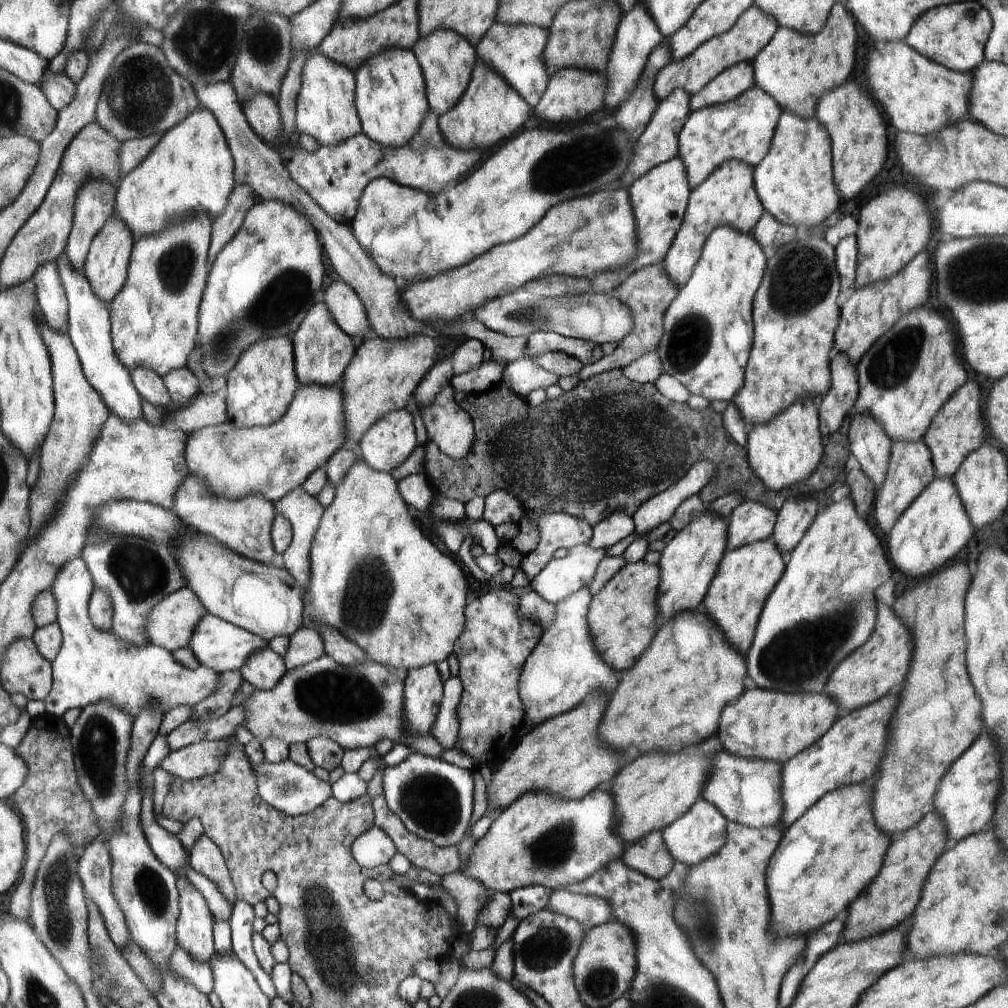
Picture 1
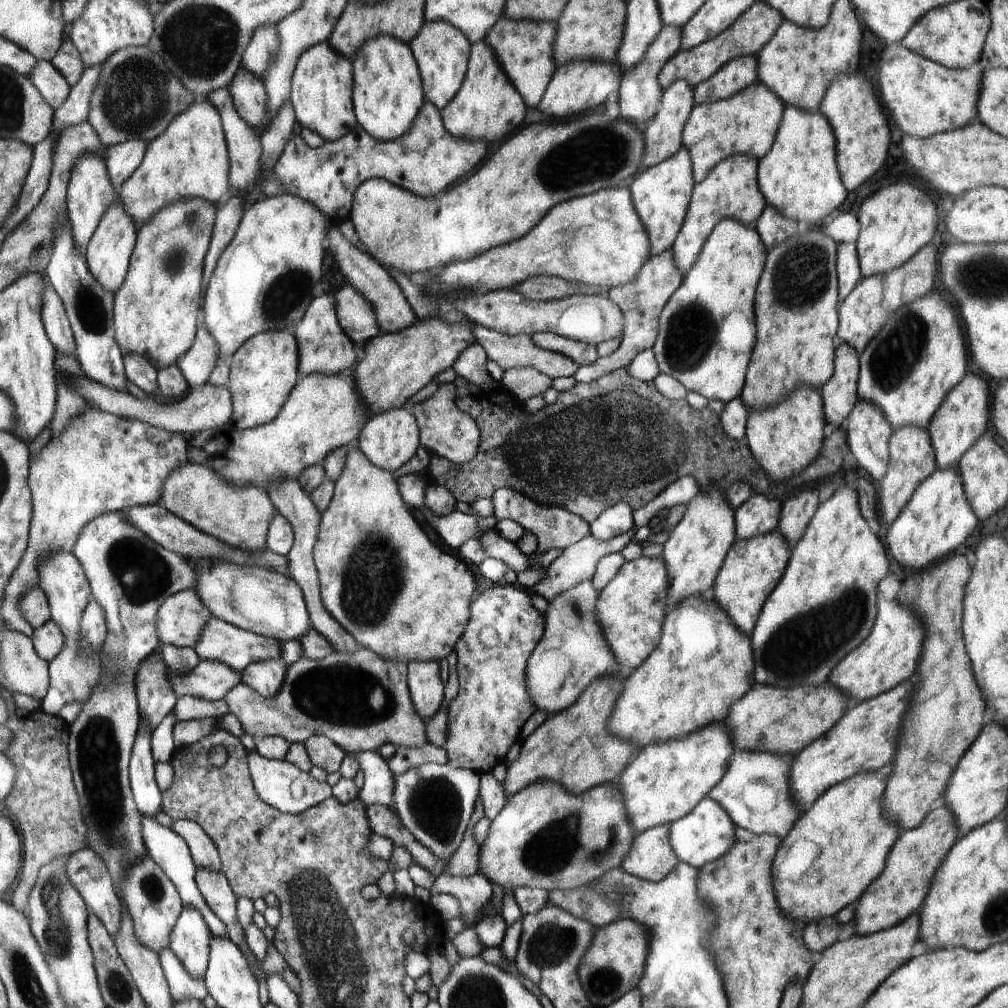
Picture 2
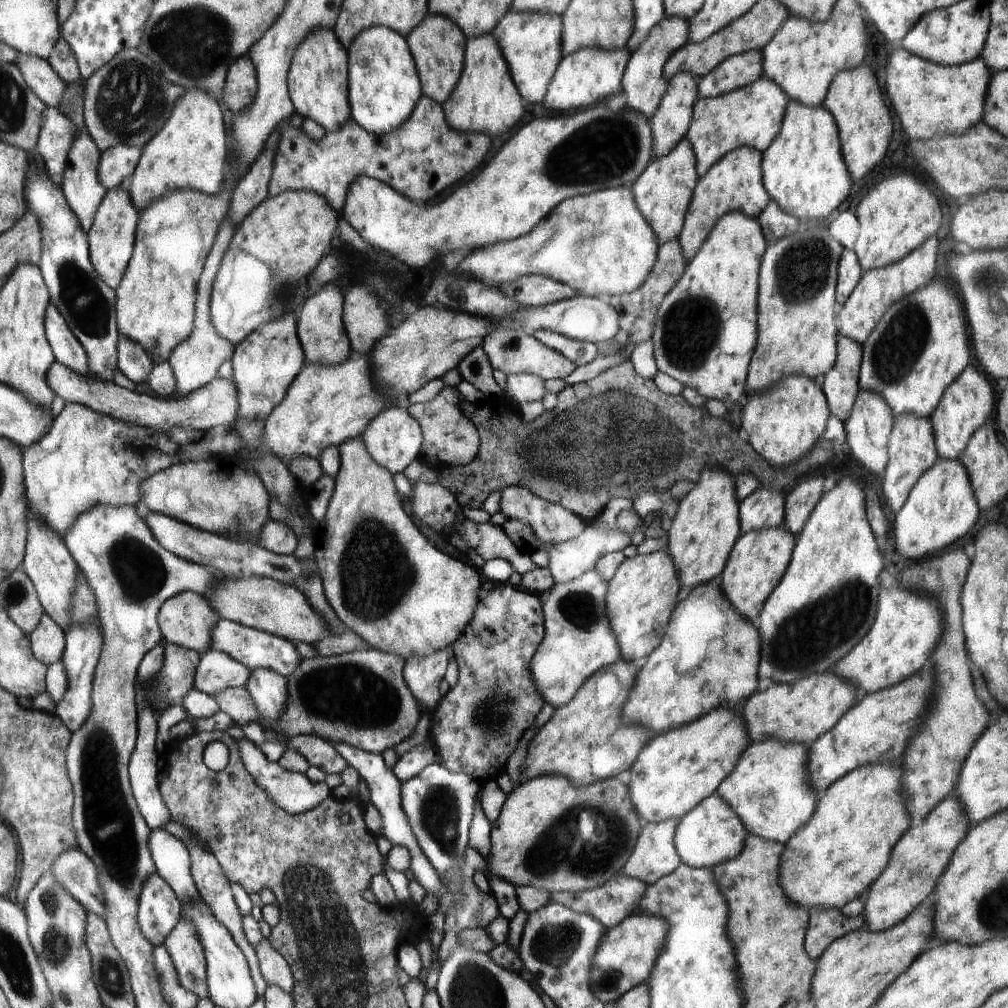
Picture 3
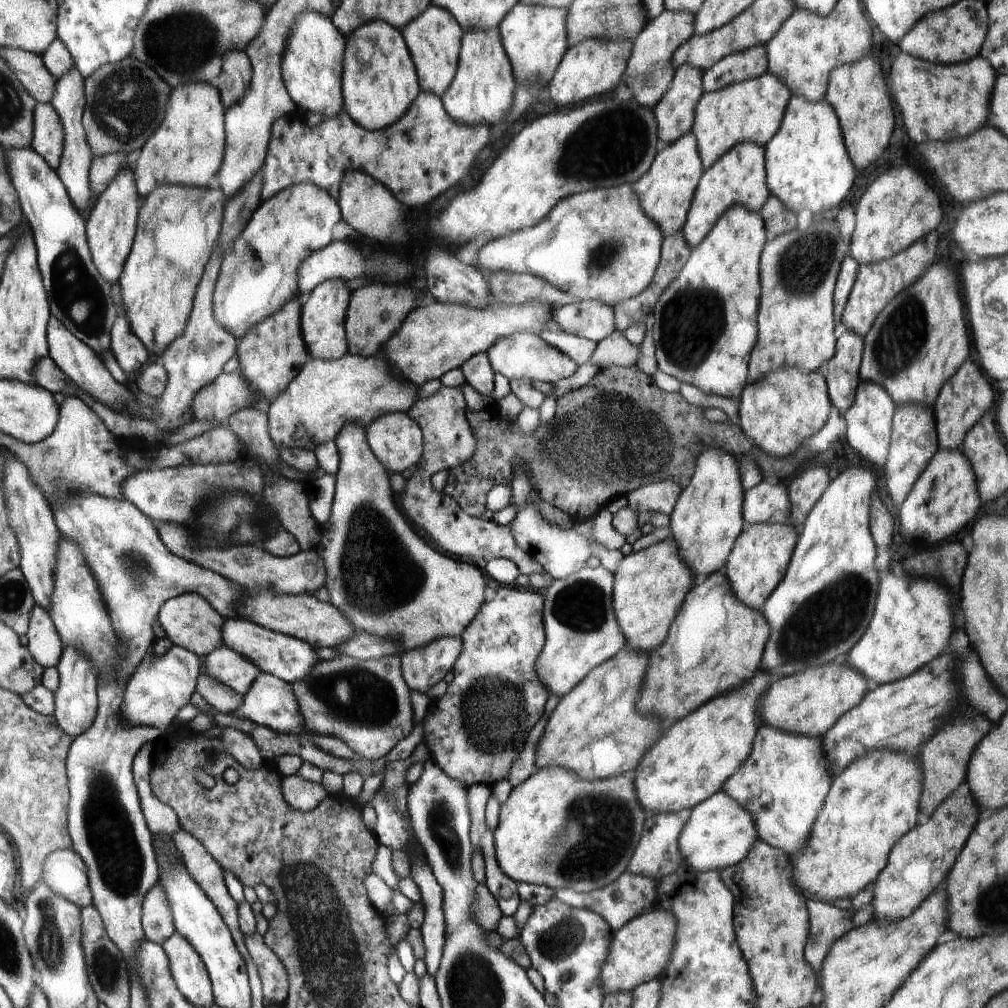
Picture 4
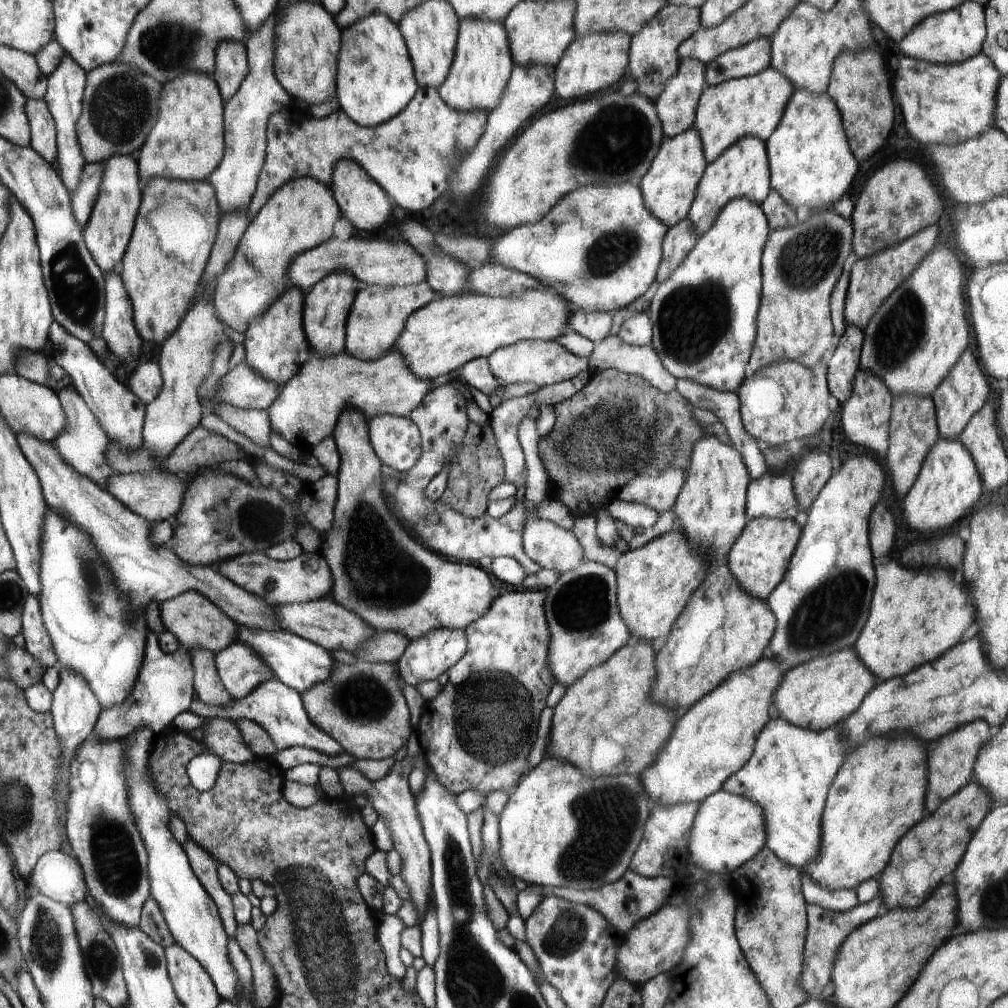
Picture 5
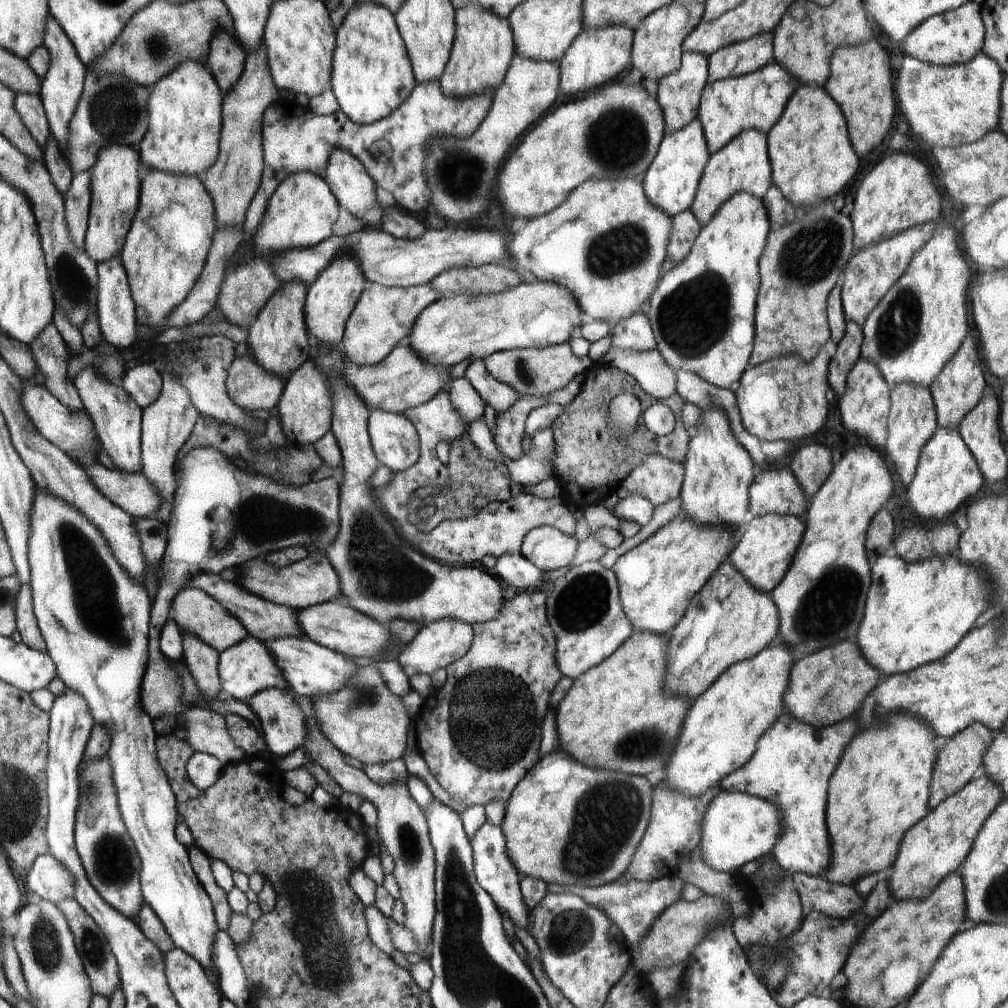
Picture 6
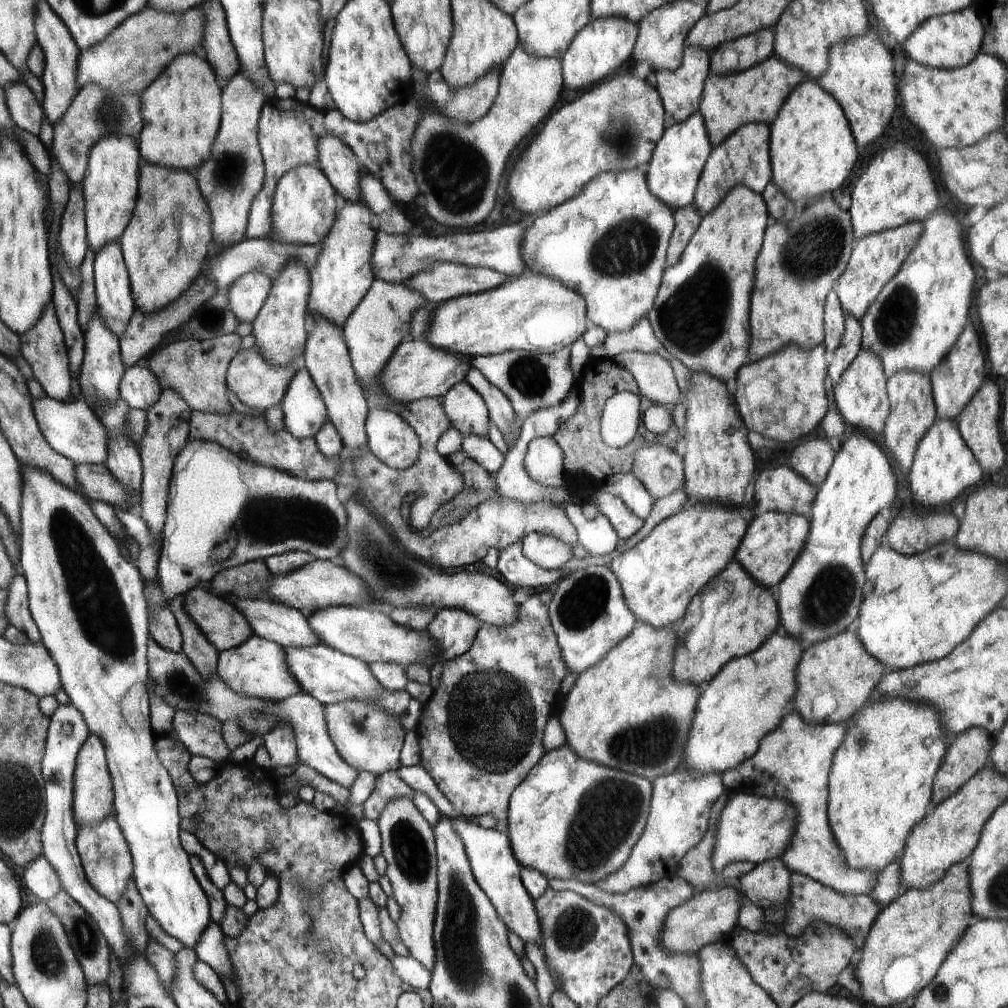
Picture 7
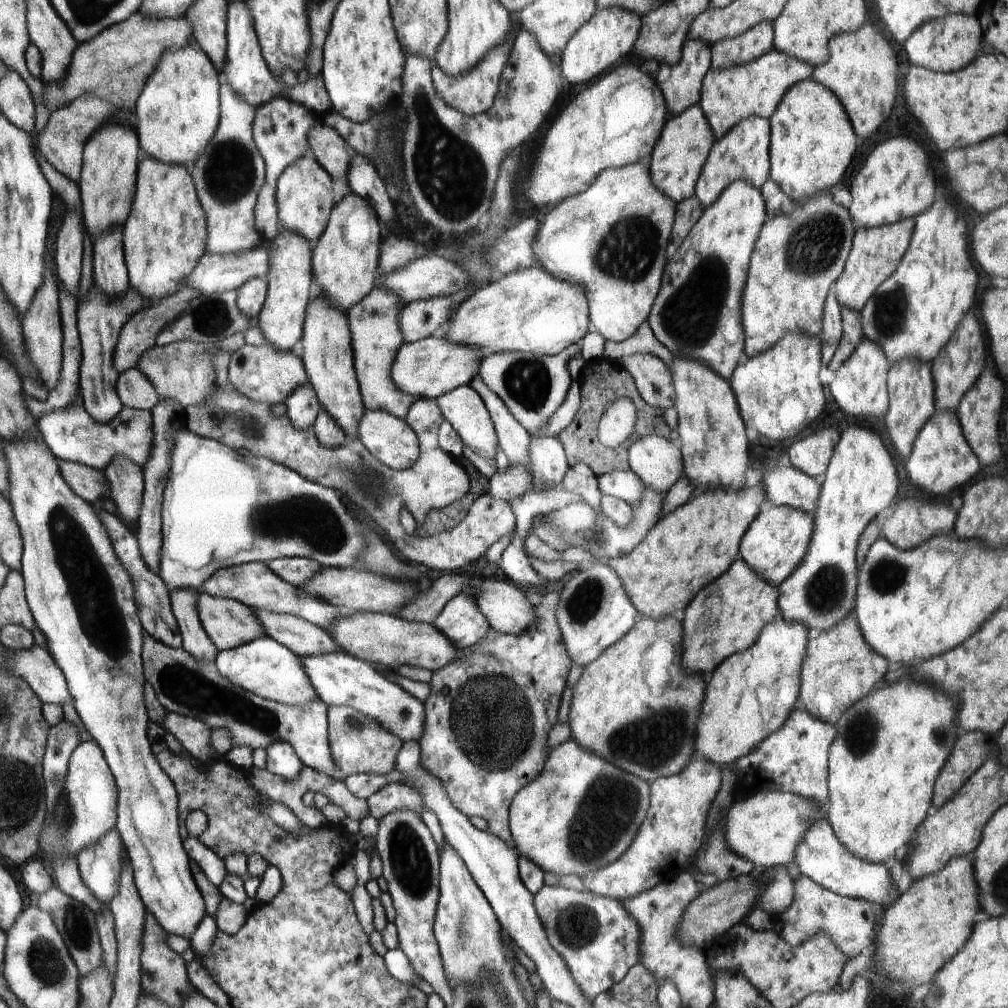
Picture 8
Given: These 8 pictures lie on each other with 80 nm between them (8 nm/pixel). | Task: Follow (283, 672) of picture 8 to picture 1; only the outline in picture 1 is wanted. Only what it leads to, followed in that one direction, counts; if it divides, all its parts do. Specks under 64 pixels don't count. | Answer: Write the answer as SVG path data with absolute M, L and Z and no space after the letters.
M78 557L68 561L56 577L56 582L52 585L51 591L58 600L58 620L57 623L62 629L63 644L62 650L51 661L51 673L54 677L54 686L50 695L44 701L45 712L49 715L62 717L68 710L73 708L82 709L88 705L100 701L108 701L116 705L119 709L127 710L132 717L138 716L144 707L151 705L165 715L169 710L179 706L193 707L202 699L214 695L222 686L222 676L216 670L204 665L198 665L195 669L189 669L180 664L168 649L151 642L140 645L131 645L124 639L119 639L112 630L103 631L97 629L90 617L91 596L95 590L91 571L87 567L87 561Z

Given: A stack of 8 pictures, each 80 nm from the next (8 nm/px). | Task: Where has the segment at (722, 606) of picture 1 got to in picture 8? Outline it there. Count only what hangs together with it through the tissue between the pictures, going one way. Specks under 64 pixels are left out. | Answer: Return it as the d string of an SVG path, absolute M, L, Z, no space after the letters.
M764 504L764 512L760 520L754 520L750 530L743 536L742 546L739 547L739 557L742 557L752 569L777 588L790 578L803 559L814 532L813 515L788 507Z

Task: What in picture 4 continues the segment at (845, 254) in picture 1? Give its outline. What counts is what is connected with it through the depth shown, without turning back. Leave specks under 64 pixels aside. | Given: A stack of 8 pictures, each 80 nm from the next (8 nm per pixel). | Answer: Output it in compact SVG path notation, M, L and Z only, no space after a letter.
M848 254L842 261L841 269L835 282L835 289L833 292L834 306L833 317L835 320L836 336L840 336L845 326L842 322L842 313L846 306L850 291L856 282L859 264Z

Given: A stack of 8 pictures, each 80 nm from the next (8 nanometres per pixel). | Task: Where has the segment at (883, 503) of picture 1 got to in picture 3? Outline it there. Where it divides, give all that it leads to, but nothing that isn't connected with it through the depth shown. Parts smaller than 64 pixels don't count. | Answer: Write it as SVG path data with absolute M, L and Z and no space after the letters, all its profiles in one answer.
M904 415L893 422L887 444L888 462L882 476L882 492L890 506L890 514L896 514L906 502L916 481L939 459L930 417L921 419L914 415Z

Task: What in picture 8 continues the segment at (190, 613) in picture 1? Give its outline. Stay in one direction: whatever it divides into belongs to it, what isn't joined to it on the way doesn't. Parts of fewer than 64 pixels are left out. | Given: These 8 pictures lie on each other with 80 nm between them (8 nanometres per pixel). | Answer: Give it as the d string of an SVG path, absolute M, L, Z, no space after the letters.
M200 590L199 619L219 651L227 651L267 636L248 605Z

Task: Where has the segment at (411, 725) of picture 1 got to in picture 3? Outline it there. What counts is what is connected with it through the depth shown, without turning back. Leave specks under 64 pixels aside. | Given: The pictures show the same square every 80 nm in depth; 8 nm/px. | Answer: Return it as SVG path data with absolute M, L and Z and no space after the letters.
M452 648L435 652L427 657L411 656L406 659L403 676L416 698L424 704L426 713L435 709L443 698L442 684Z

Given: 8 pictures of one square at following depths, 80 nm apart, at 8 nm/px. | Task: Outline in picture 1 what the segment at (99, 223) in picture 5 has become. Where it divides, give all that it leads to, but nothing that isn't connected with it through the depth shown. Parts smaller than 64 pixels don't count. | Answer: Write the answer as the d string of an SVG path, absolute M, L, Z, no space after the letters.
M112 214L111 218L104 223L103 230L95 236L94 242L87 254L86 266L83 275L88 279L92 290L111 303L114 297L122 290L127 279L127 266L134 244L133 234L130 229Z

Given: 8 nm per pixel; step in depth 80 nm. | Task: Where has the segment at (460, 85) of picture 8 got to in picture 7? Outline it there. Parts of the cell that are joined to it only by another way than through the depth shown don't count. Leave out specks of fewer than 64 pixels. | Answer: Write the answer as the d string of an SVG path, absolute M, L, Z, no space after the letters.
M500 68L490 71L472 86L454 89L440 71L427 74L427 94L435 108L462 124L475 123L487 115L499 94Z

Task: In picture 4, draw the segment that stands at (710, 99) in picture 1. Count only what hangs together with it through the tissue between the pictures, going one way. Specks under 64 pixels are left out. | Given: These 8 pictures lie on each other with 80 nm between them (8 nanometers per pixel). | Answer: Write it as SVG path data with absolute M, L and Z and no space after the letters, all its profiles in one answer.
M765 45L748 47L746 51L735 52L719 60L714 67L704 71L704 92L720 91L734 83L755 79L766 72L767 49Z

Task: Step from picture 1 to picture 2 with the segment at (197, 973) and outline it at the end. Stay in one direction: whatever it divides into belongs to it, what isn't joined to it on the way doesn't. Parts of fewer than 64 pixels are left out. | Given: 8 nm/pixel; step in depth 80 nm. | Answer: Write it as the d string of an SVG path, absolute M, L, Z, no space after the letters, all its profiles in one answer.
M166 948L159 952L159 960L163 967L163 972L167 977L167 984L170 988L171 996L176 999L182 997L194 997L201 1001L209 992L205 977L200 978L184 968L183 962L172 952L171 948Z

